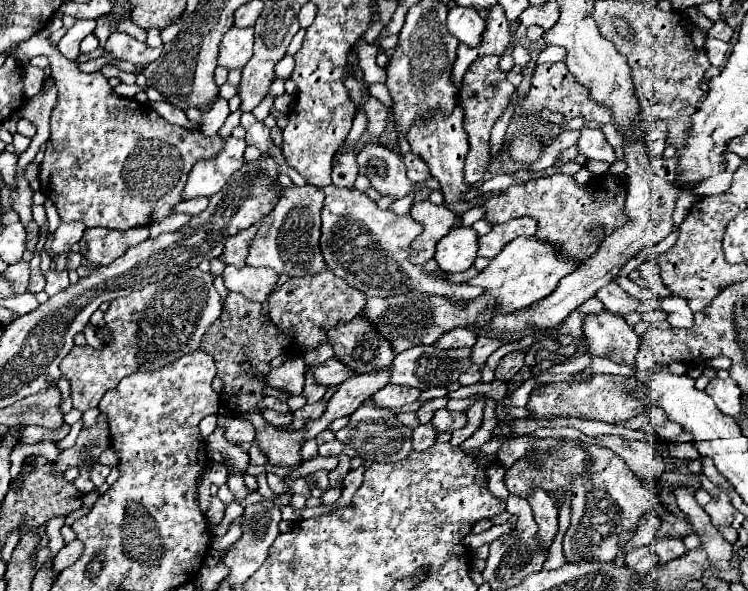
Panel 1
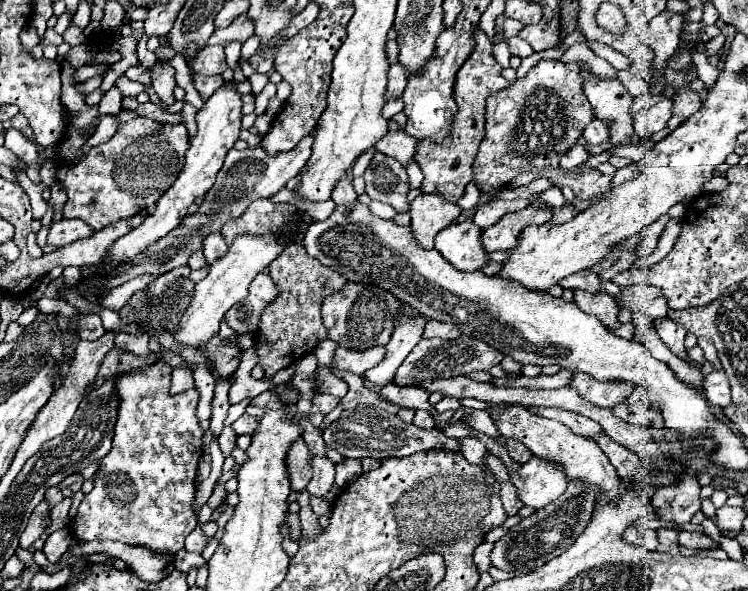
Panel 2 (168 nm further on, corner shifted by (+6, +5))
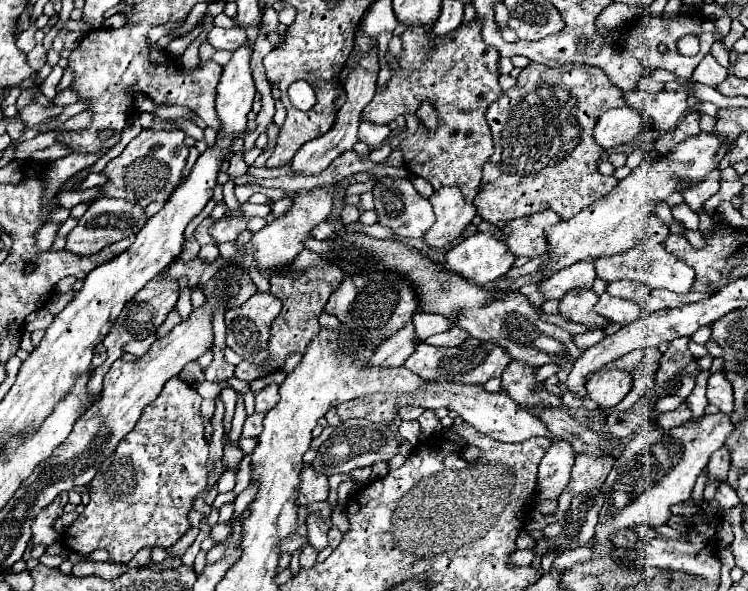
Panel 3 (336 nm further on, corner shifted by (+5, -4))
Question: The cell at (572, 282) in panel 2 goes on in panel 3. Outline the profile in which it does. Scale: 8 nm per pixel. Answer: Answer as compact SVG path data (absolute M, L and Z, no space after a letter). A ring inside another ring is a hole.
M582 260L578 264L572 264L570 268L554 272L550 278L542 280L538 288L546 300L560 300L560 296L564 296L570 288L590 288L594 280L594 260Z

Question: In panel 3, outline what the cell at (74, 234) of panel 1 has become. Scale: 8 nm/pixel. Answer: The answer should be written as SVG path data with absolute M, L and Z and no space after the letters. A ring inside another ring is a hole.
M98 198L90 204L86 214L80 218L78 226L68 234L66 250L74 252L74 254L82 254L82 256L96 254L104 246L110 246L126 236L138 234L146 222L148 222L146 210L140 208L138 204L132 204L128 200L118 200L118 198Z

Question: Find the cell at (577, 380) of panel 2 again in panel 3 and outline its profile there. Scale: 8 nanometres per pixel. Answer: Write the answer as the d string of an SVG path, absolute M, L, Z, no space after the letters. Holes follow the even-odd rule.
M600 370L586 382L588 398L602 410L614 408L632 388L632 374L628 370Z

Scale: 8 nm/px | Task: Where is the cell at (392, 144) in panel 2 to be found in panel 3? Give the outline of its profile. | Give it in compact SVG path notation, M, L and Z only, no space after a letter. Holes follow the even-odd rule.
M360 120L360 128L358 128L358 140L362 140L368 146L380 146L390 134L388 126L378 126L366 120Z

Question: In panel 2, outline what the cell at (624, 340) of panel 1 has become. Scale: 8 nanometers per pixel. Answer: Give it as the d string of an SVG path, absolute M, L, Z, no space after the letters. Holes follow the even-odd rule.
M577 289L575 291L575 303L581 311L585 313L591 313L595 315L609 331L615 331L621 327L621 321L619 321L619 307L615 303L613 297L609 297L607 293L587 293L587 291L581 291Z

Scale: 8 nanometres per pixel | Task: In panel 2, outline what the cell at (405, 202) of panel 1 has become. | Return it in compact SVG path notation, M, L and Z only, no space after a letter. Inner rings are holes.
M371 201L371 203L369 203L369 209L371 209L377 217L381 217L381 219L393 219L393 217L397 215L397 211L395 211L393 207L383 205L383 203L379 203L379 201Z

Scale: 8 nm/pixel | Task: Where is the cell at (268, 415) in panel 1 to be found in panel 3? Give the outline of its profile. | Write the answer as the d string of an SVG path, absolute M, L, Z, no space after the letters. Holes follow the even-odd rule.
M270 384L255 396L255 412L267 413L279 402L279 385Z

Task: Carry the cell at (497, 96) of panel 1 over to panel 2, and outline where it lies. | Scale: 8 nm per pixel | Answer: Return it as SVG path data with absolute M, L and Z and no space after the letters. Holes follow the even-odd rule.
M477 31L475 35L475 51L469 55L469 59L463 63L463 67L457 73L455 83L455 101L459 105L459 111L455 115L455 123L451 127L451 135L445 143L435 145L431 140L419 141L417 145L417 165L423 171L423 193L437 193L443 199L449 199L451 203L457 203L463 195L465 185L473 179L473 161L479 149L479 143L485 137L485 103L487 97L505 89L509 81L501 75L503 67L493 57L493 43L483 31Z

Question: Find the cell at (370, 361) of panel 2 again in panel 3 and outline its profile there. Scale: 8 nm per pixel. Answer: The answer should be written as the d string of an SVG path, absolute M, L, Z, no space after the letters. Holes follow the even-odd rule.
M406 324L394 336L386 338L386 342L380 344L380 348L366 360L368 364L382 364L382 366L402 366L406 358L416 350L418 340L414 336L414 324Z

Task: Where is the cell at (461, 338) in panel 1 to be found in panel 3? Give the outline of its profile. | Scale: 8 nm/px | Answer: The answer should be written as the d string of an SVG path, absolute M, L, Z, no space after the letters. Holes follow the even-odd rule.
M452 328L450 332L440 332L440 334L426 338L426 342L432 346L446 346L448 348L448 346L460 346L466 338L468 338L468 334L462 328Z

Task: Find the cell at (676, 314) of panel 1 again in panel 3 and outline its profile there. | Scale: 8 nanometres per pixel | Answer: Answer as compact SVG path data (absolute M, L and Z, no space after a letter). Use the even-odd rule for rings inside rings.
M604 292L604 294L600 296L600 300L598 300L598 304L594 306L594 310L596 310L600 316L608 318L610 322L618 322L618 324L622 324L622 326L634 322L634 320L640 316L640 312L642 312L642 308L640 308L636 302L622 300L622 298L614 298L614 296L610 296L608 292Z

